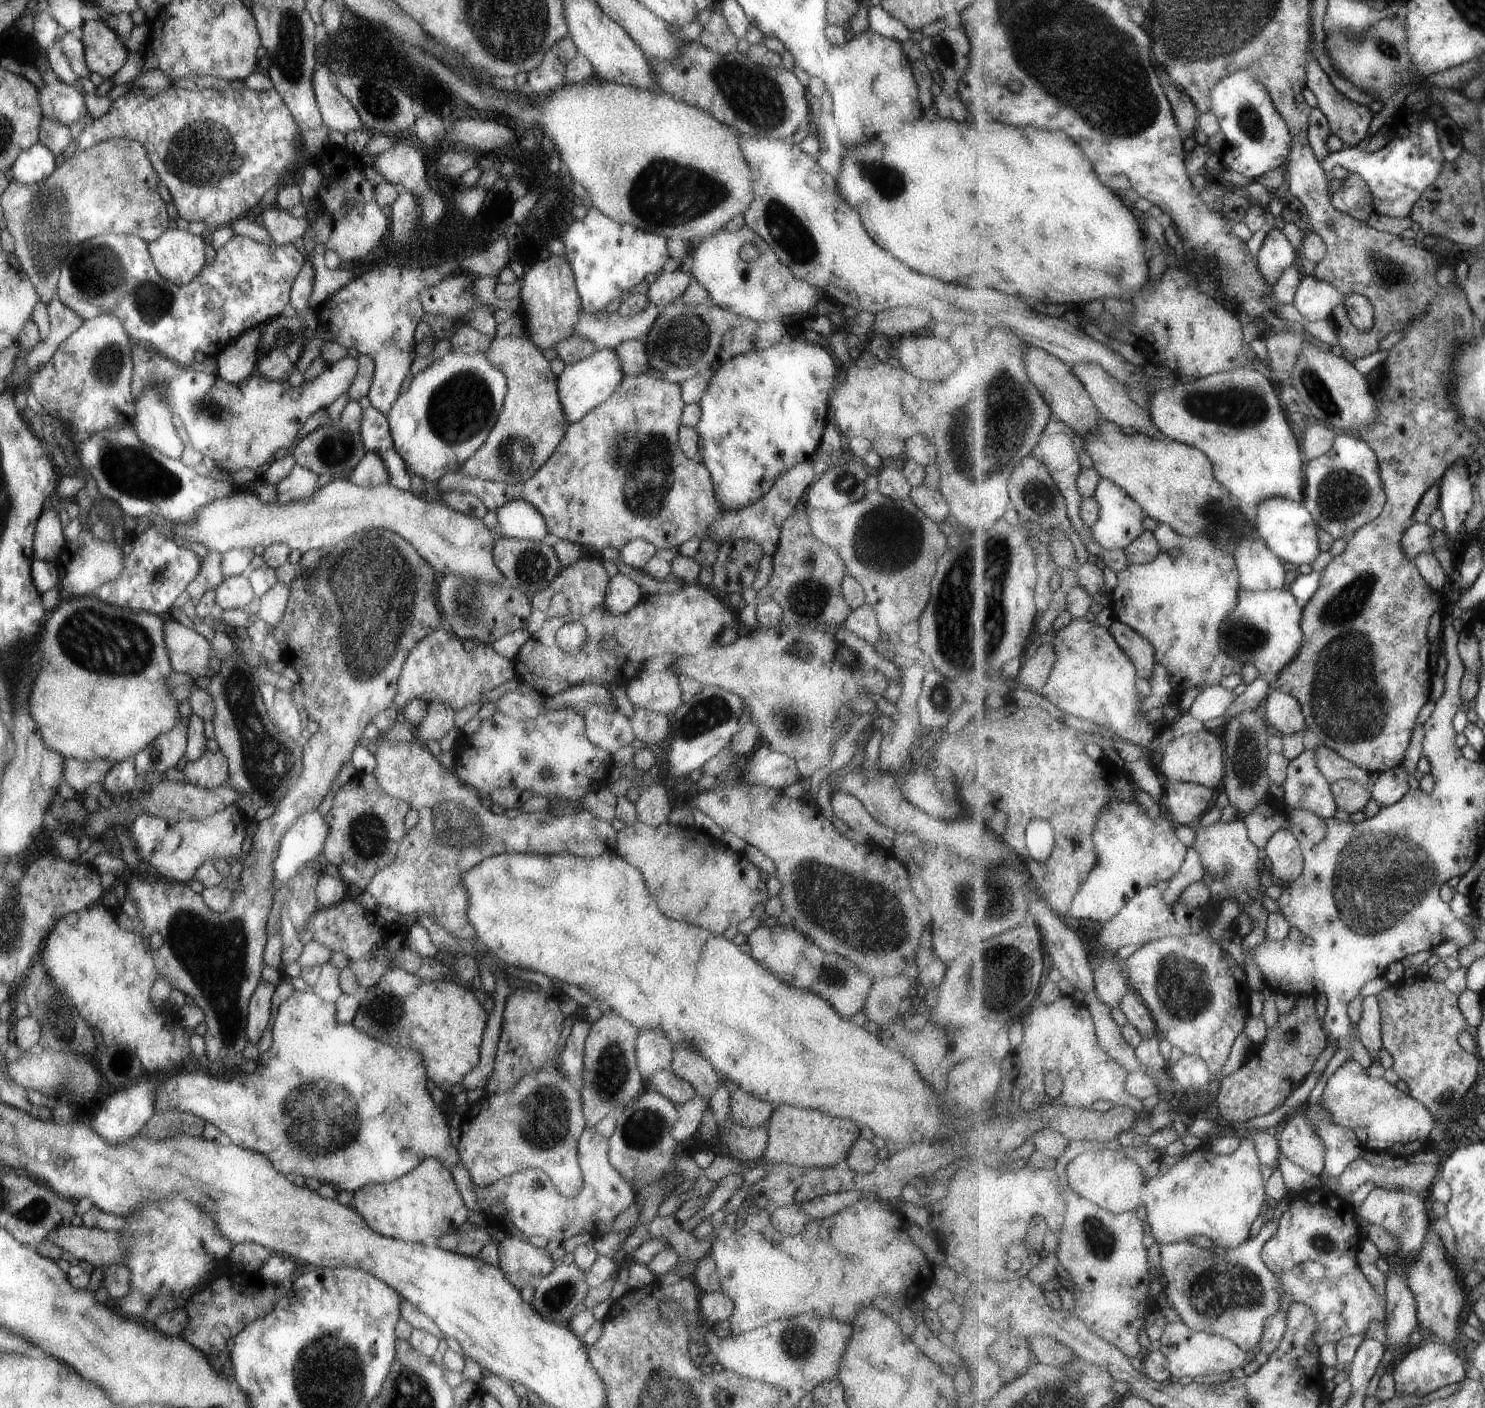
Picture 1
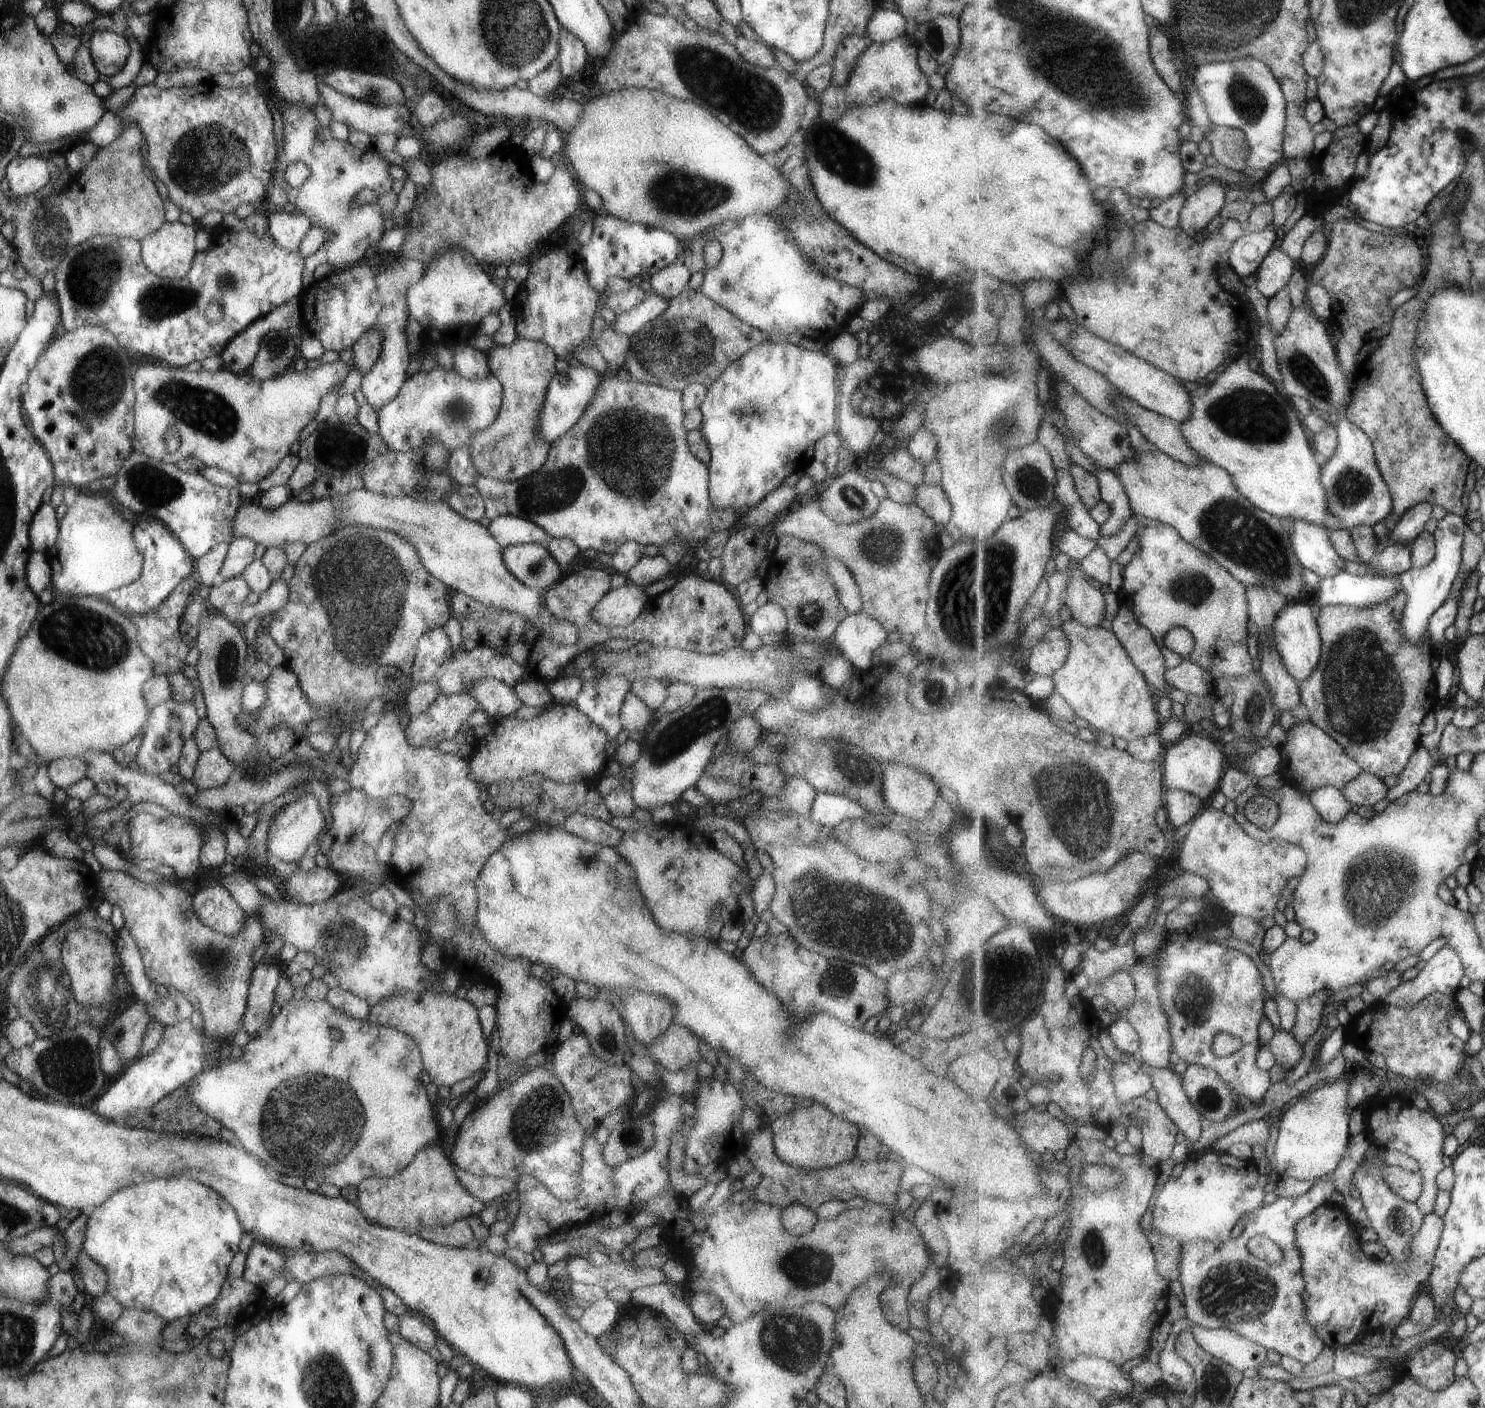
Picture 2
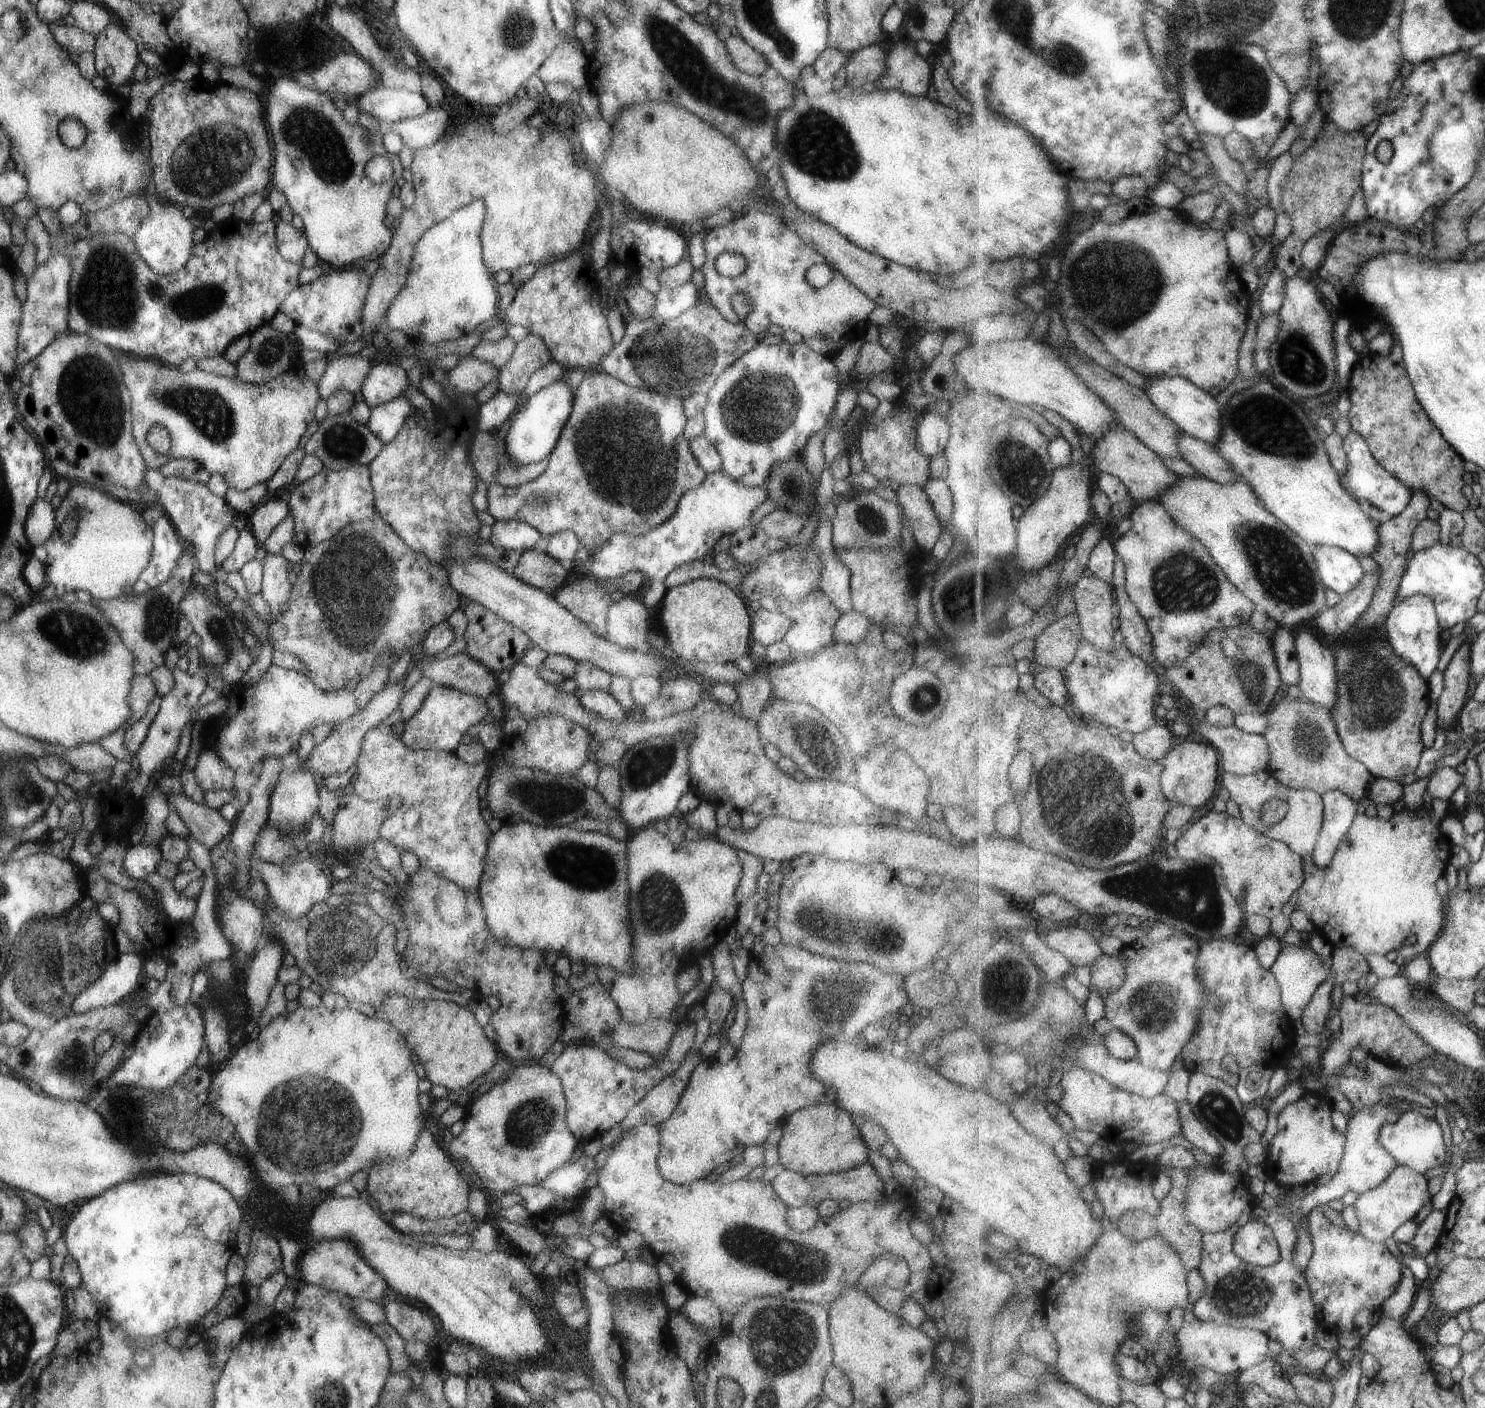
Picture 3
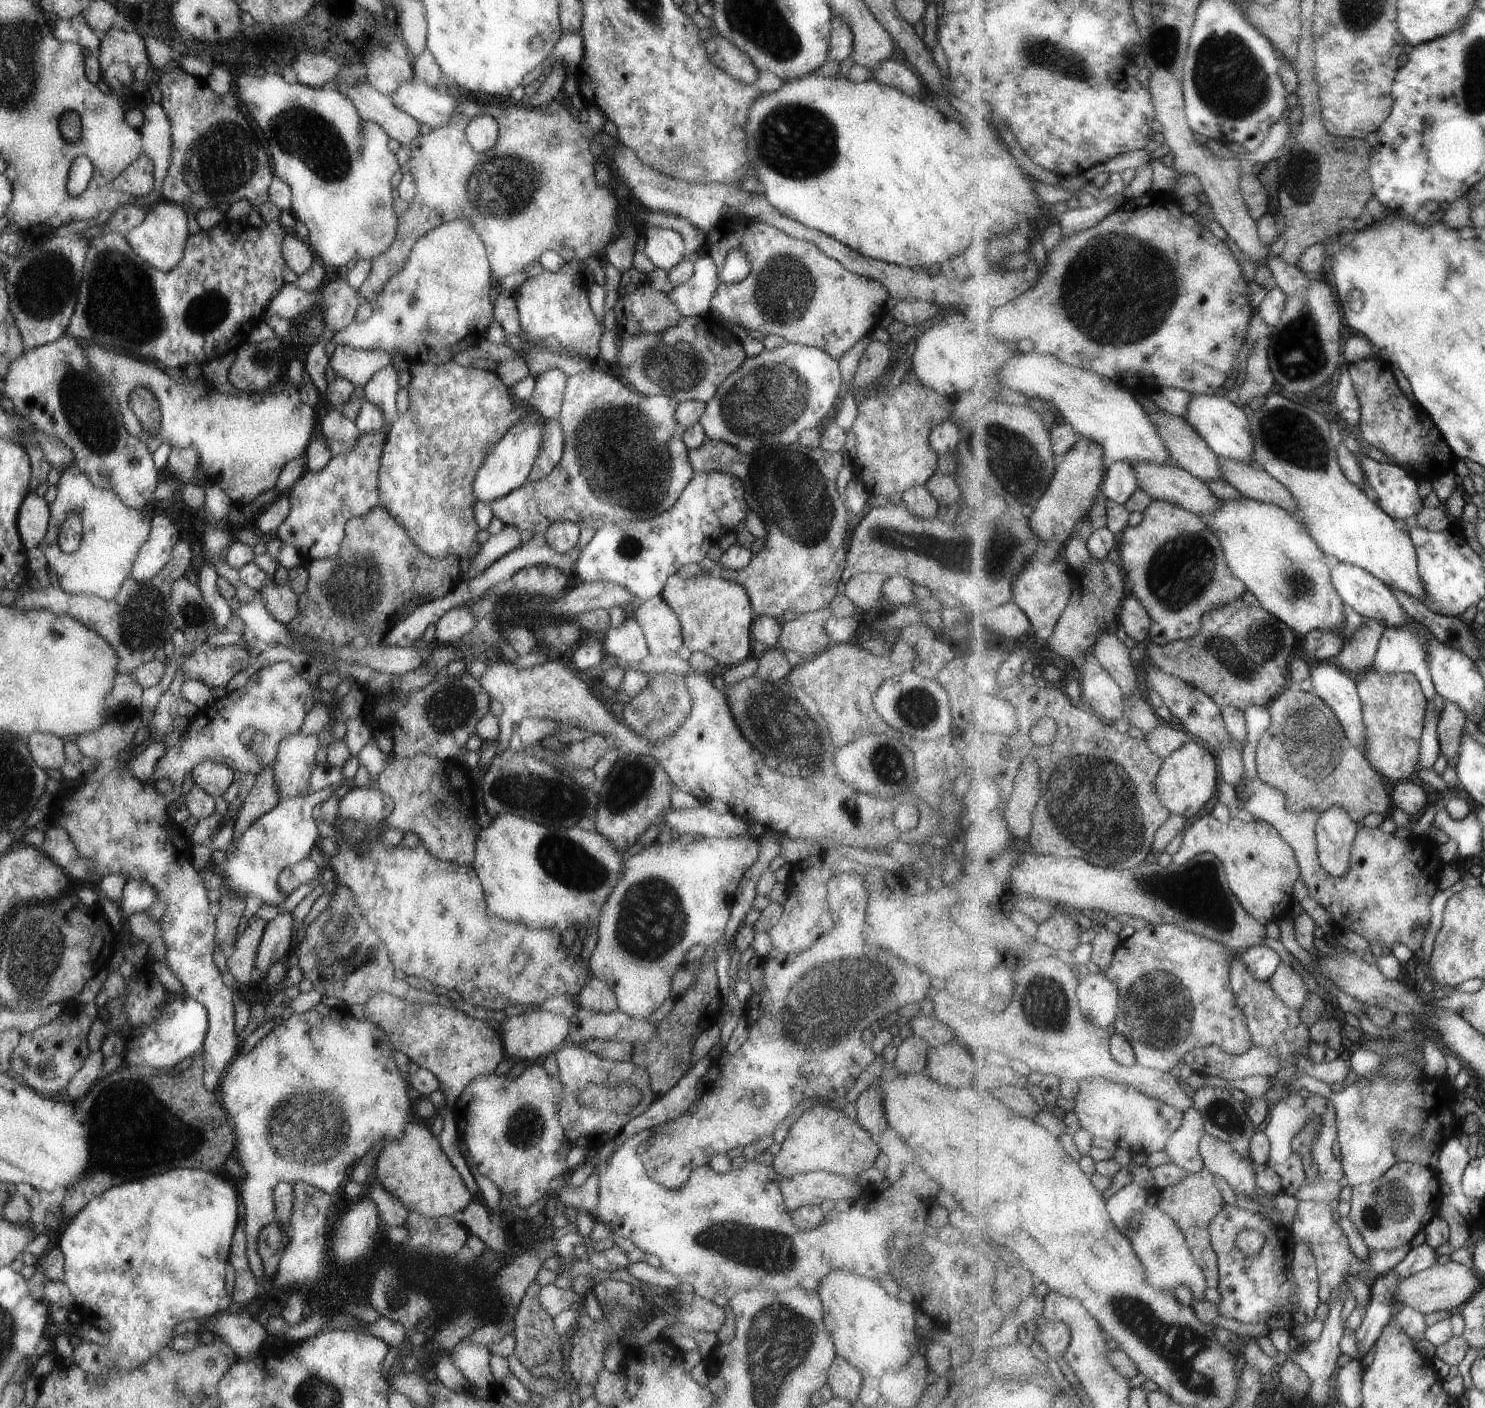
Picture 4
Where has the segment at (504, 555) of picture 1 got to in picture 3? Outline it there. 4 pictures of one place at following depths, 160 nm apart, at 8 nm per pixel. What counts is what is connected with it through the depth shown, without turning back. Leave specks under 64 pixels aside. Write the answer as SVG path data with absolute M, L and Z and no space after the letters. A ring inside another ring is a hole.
M529 549L520 552L511 573L517 580L553 596L563 586L566 571L548 554Z

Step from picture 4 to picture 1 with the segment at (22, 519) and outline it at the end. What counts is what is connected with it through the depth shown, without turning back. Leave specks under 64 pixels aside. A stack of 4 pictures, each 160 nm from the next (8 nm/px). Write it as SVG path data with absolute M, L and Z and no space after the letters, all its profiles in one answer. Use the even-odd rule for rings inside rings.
M53 507L43 509L37 517L32 534L32 556L43 562L57 560L65 544L61 524L55 512L57 510Z

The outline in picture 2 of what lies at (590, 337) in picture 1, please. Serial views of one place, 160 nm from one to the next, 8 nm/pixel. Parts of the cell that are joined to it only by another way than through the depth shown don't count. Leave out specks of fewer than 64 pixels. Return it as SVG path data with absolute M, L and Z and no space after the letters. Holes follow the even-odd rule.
M648 293L647 296L633 308L616 315L614 321L608 326L611 330L631 336L637 329L650 323L656 316L659 316L667 308L667 299L662 299L655 293Z

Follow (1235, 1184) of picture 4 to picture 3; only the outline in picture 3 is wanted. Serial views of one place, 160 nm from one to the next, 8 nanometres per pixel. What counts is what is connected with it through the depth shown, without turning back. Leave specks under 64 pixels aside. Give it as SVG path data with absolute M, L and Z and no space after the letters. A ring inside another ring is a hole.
M1177 1101L1180 1119L1182 1122L1182 1136L1187 1139L1193 1147L1201 1148L1209 1153L1220 1164L1224 1146L1213 1136L1208 1128L1196 1117L1194 1108L1187 1101Z

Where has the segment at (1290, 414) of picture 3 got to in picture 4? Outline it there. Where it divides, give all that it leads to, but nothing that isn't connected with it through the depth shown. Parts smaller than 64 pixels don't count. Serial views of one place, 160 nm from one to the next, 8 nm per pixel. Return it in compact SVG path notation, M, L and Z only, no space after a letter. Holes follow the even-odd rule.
M1269 393L1265 398L1259 409L1246 408L1250 420L1250 431L1254 436L1256 446L1254 461L1251 462L1251 465L1259 470L1267 471L1296 496L1301 506L1300 520L1324 553L1335 556L1339 561L1362 566L1386 582L1388 586L1396 586L1411 596L1416 596L1421 600L1421 604L1428 607L1428 595L1419 574L1418 552L1414 540L1403 530L1400 521L1391 518L1379 504L1371 502L1367 498L1367 494L1361 492L1359 486L1351 482L1343 472L1338 461L1337 447L1331 442L1330 418L1287 400L1285 396L1278 393Z

